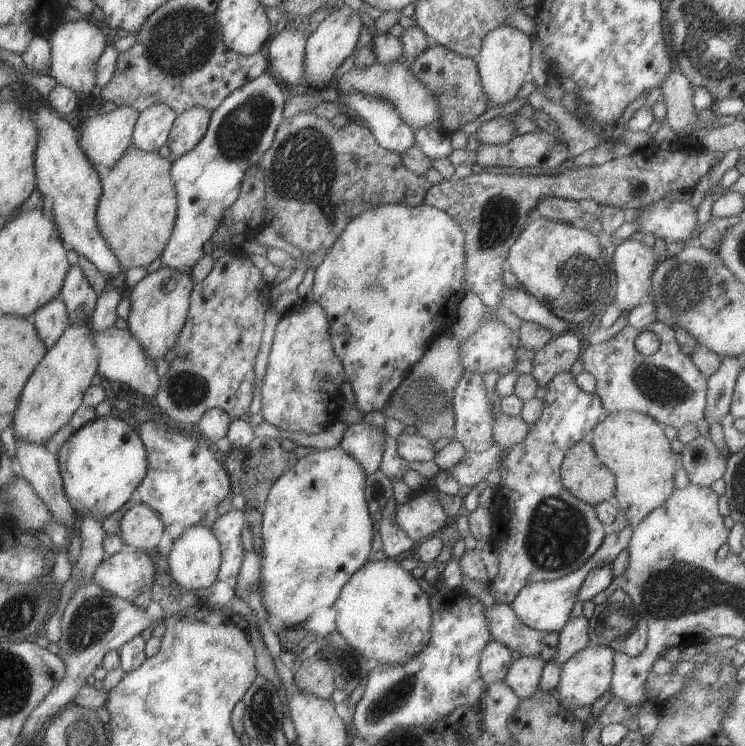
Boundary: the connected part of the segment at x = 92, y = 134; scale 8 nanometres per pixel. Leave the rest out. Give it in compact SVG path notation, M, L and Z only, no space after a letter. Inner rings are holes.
M116 107L108 113L98 113L91 111L86 118L87 111L80 111L80 120L77 129L77 142L85 158L89 160L91 166L102 165L105 168L113 168L119 157L127 150L127 146L132 144L132 130L135 126L138 112L129 107Z

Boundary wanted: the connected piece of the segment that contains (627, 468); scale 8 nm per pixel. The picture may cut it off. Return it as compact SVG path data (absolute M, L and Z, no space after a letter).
M633 410L613 411L606 413L606 417L595 424L587 437L597 460L615 476L613 498L631 528L673 494L675 454L664 434L664 427L650 416Z

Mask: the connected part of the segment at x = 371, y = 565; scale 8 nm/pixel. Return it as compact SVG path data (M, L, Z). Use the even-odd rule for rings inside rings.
M379 554L377 558L361 564L349 580L341 586L339 596L332 605L335 610L334 623L337 632L345 638L354 651L366 660L375 660L375 663L383 664L405 664L413 656L419 654L430 639L429 628L431 626L431 609L427 594L417 584L409 571L400 564L399 559L384 557Z

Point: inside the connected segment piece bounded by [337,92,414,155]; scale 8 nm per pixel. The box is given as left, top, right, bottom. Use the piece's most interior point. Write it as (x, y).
(390, 132)

